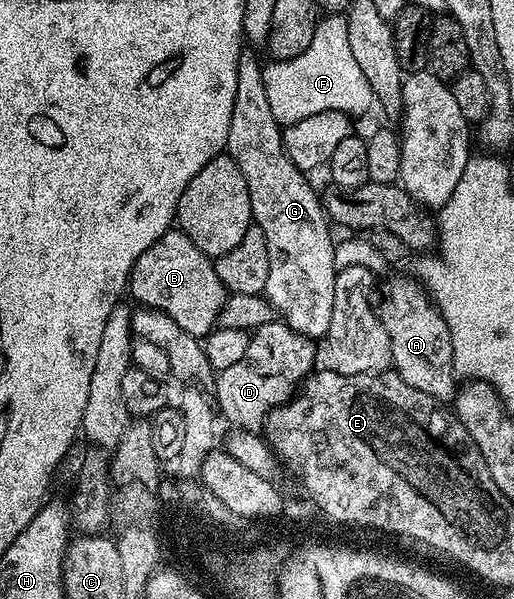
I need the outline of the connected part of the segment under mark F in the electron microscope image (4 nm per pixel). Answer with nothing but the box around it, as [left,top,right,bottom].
[263,16,375,126]

